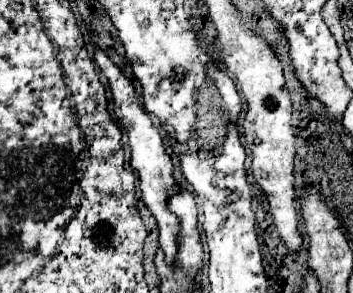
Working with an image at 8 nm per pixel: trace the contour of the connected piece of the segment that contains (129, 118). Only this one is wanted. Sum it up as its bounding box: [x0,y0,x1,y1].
[96,50,180,264]

